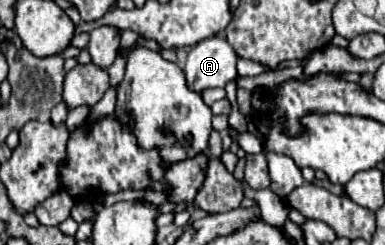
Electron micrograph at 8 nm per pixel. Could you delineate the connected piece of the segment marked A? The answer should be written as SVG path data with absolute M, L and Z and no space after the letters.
M208 37L194 45L186 57L184 73L194 91L204 91L208 87L224 87L238 79L236 71L238 55L234 47L222 37Z

